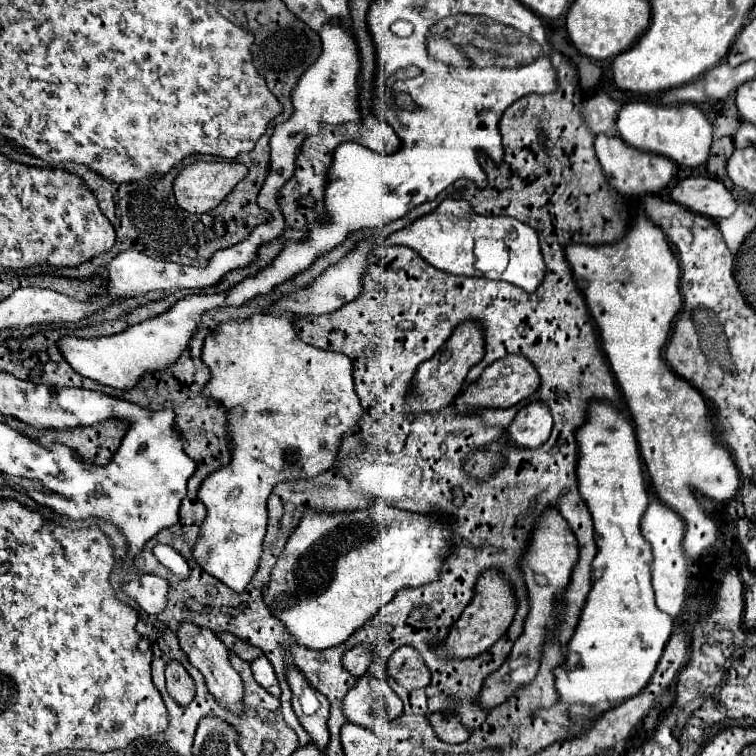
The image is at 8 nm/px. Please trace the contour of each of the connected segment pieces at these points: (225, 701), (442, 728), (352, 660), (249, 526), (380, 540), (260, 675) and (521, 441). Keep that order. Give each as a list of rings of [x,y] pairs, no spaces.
[[[181,623],[177,637],[179,637],[181,649],[183,649],[183,651],[187,653],[187,657],[189,657],[189,663],[191,663],[195,669],[199,669],[199,671],[203,673],[205,685],[207,685],[207,689],[211,691],[211,695],[215,697],[215,701],[217,701],[223,709],[227,709],[227,711],[231,711],[231,713],[235,713],[235,715],[243,715],[243,713],[245,713],[245,705],[243,705],[243,691],[245,691],[245,689],[243,689],[243,681],[241,681],[239,673],[231,667],[231,663],[229,663],[229,651],[227,651],[227,647],[217,639],[217,635],[211,633],[209,629],[195,627],[193,623]]]
[[[433,713],[429,715],[429,725],[433,727],[435,735],[449,743],[449,745],[457,745],[457,743],[463,743],[467,741],[469,737],[469,731],[463,729],[463,725],[459,725],[459,721],[453,717],[453,715],[439,715],[439,713]]]
[[[359,645],[359,647],[353,647],[351,651],[347,651],[341,659],[341,665],[343,669],[347,669],[347,673],[351,673],[353,677],[363,677],[367,673],[367,667],[373,659],[373,653],[371,649]]]
[[[257,313],[241,321],[225,321],[215,333],[207,335],[201,359],[211,369],[211,381],[203,389],[203,395],[221,401],[227,409],[233,459],[221,471],[211,473],[199,487],[199,499],[207,507],[207,517],[193,547],[193,559],[231,591],[241,593],[259,567],[271,489],[281,481],[315,477],[331,467],[341,437],[361,417],[361,405],[353,389],[353,365],[349,357],[303,343],[289,315]]]
[[[383,501],[367,511],[355,511],[353,515],[323,515],[309,511],[279,553],[263,589],[265,603],[271,613],[283,621],[297,645],[311,651],[337,647],[385,603],[389,603],[399,589],[421,587],[423,583],[437,579],[441,563],[449,553],[445,539],[451,535],[447,519],[435,521],[433,517],[389,507]]]
[[[259,657],[251,663],[251,669],[253,669],[253,677],[255,681],[265,689],[269,691],[271,695],[275,697],[281,697],[281,689],[279,689],[279,683],[277,683],[277,677],[273,673],[273,667],[271,663],[267,663],[267,657]]]
[[[529,403],[517,411],[513,423],[507,429],[507,439],[519,449],[537,449],[551,435],[553,419],[543,403]]]

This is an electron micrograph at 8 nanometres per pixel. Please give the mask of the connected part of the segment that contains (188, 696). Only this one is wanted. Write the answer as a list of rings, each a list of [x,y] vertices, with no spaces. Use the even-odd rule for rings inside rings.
[[[171,661],[165,669],[165,677],[167,677],[167,691],[169,695],[181,705],[187,707],[193,701],[195,695],[195,683],[189,677],[189,673],[185,671],[185,667],[177,661]]]

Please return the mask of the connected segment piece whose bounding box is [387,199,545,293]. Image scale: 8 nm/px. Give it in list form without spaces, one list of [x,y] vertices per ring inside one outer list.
[[[463,199],[441,201],[441,205],[435,211],[415,219],[405,229],[399,229],[391,237],[387,237],[387,243],[389,245],[407,245],[413,251],[417,251],[427,263],[431,263],[433,267],[447,271],[451,275],[481,277],[483,273],[473,267],[473,263],[475,263],[473,245],[475,245],[475,239],[479,237],[503,241],[507,245],[509,265],[497,279],[507,281],[511,285],[517,285],[529,293],[537,289],[537,285],[543,281],[543,275],[545,275],[545,263],[541,257],[537,233],[529,225],[525,225],[513,217],[477,215],[471,209],[471,205]]]

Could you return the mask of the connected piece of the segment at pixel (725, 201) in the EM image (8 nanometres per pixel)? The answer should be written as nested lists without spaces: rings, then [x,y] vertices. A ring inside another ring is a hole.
[[[687,177],[673,191],[671,199],[699,215],[711,219],[731,217],[737,209],[733,193],[717,179],[711,177]]]

